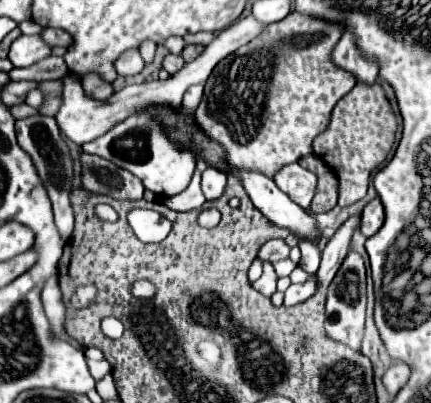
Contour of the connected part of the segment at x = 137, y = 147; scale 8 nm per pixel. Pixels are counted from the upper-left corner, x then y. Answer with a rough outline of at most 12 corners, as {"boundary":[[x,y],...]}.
{"boundary":[[148,114],[84,144],[158,196],[186,190],[194,154]]}

